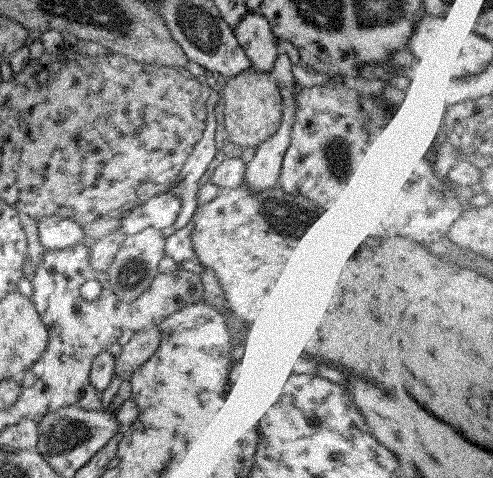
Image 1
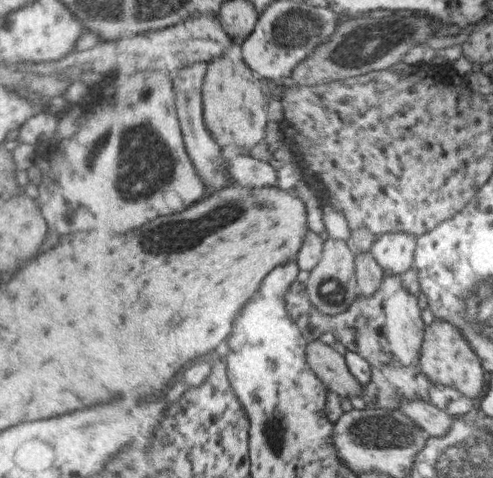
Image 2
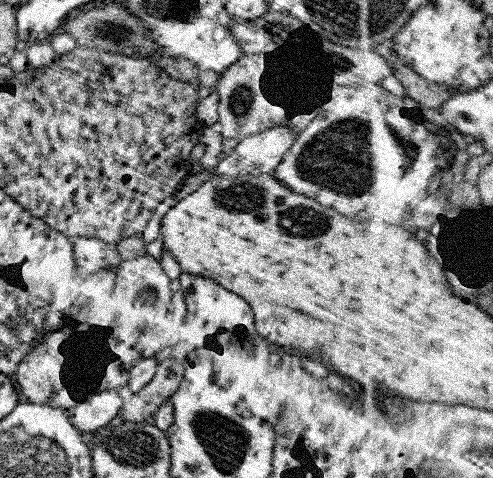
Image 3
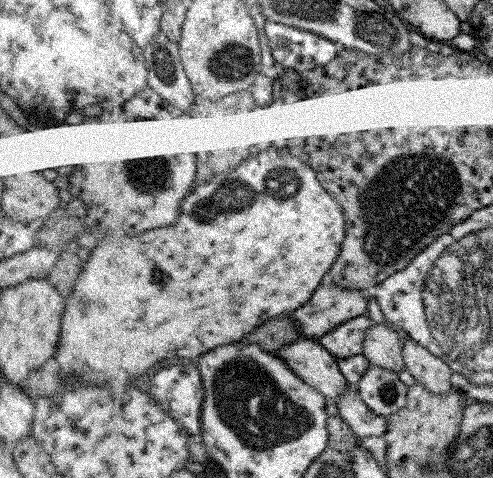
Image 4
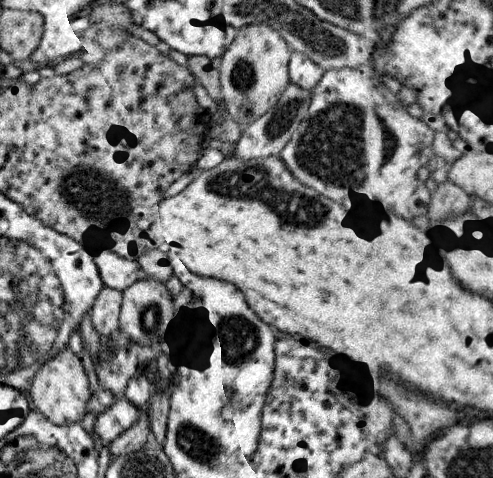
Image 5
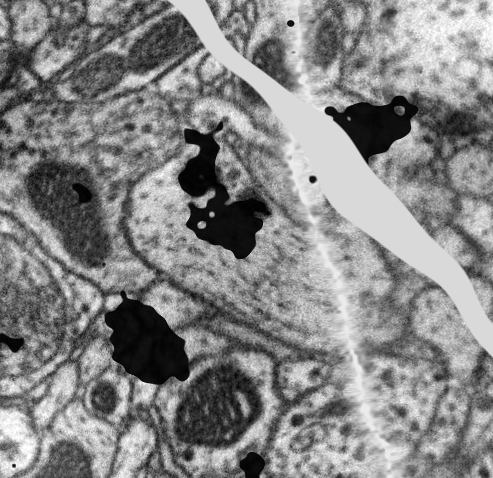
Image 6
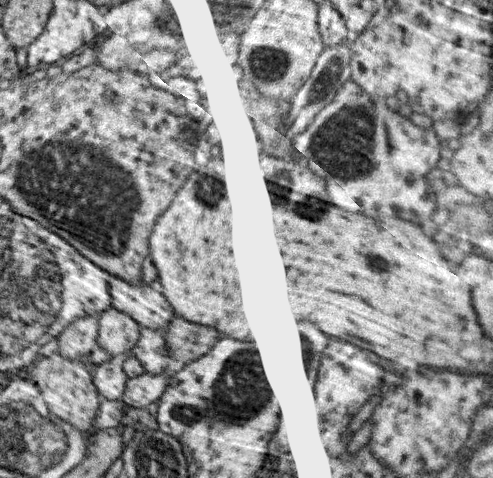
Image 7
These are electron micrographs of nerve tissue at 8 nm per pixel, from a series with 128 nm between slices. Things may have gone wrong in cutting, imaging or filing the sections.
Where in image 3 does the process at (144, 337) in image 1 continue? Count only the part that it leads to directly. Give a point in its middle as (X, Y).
(167, 379)

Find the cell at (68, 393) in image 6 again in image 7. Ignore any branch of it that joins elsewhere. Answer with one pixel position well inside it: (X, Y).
(82, 337)

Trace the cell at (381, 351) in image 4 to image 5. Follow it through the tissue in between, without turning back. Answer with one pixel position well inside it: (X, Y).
(146, 309)

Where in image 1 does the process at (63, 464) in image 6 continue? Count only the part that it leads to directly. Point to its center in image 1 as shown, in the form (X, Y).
(12, 335)

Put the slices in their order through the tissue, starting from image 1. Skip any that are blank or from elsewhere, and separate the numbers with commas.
1, 2, 3, 5, 7, 4, 6

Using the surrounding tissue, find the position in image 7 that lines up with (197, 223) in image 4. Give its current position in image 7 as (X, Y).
(316, 206)

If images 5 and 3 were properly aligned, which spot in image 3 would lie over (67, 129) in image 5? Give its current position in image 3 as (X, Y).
(52, 117)

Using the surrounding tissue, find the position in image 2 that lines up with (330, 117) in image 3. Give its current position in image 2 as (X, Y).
(162, 110)

